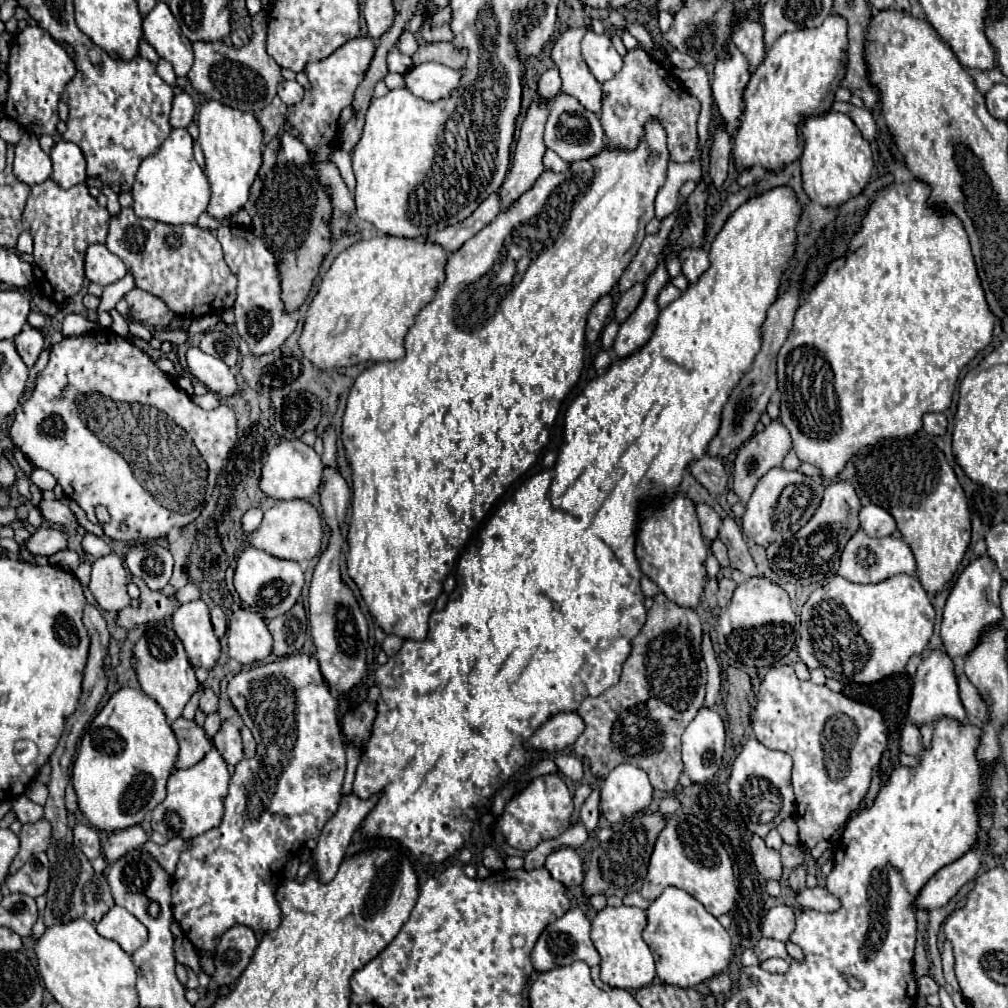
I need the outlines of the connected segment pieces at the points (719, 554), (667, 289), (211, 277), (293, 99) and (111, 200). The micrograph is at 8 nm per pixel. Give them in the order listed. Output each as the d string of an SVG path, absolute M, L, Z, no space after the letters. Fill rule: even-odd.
M715 540L713 544L711 544L711 552L713 552L713 556L719 560L719 564L725 568L725 566L729 566L729 558L727 558L727 550L725 550L725 544L721 542L721 540Z
M669 282L669 284L665 284L665 286L661 288L661 292L659 292L659 296L657 296L657 306L663 310L665 306L669 306L669 302L677 300L679 296L681 296L681 290L675 288L675 286Z
M131 208L111 218L105 246L117 254L135 276L135 286L161 298L177 316L197 318L233 308L237 298L237 276L225 266L221 244L211 230L181 224L171 226L137 218Z
M283 82L283 84L277 86L277 96L283 100L283 104L295 106L305 96L305 90L299 82Z
M103 186L103 194L107 196L107 210L111 212L111 214L119 214L119 210L121 210L121 206L119 206L119 200L117 200L117 194L109 188L109 186Z

